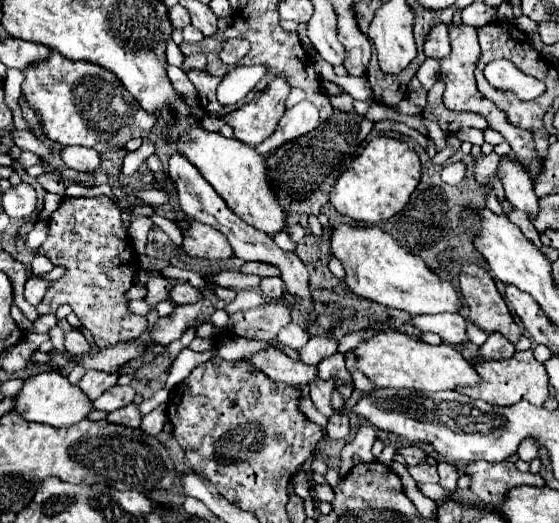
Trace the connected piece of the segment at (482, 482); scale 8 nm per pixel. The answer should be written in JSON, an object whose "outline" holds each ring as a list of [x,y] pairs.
{"outline":[[[505,460],[501,464],[485,464],[485,462],[471,462],[465,466],[465,474],[471,478],[469,490],[481,500],[501,500],[501,496],[515,486],[543,486],[539,474],[519,472],[513,462]]]}

